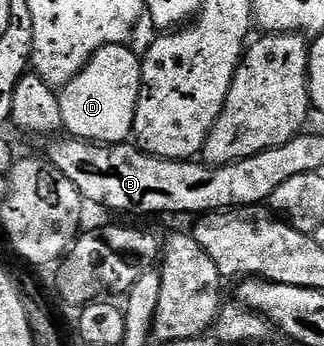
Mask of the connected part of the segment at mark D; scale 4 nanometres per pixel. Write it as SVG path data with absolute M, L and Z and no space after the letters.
M108 44L88 59L88 65L65 88L59 89L63 131L77 140L92 140L95 144L123 144L132 136L134 114L142 86L141 57L131 52L128 44Z

